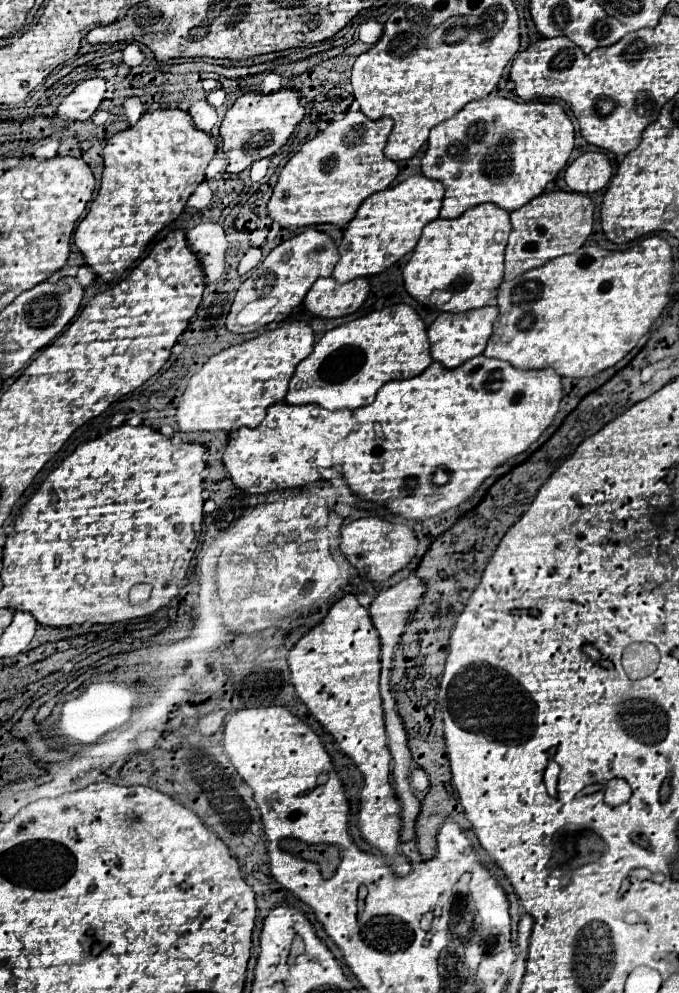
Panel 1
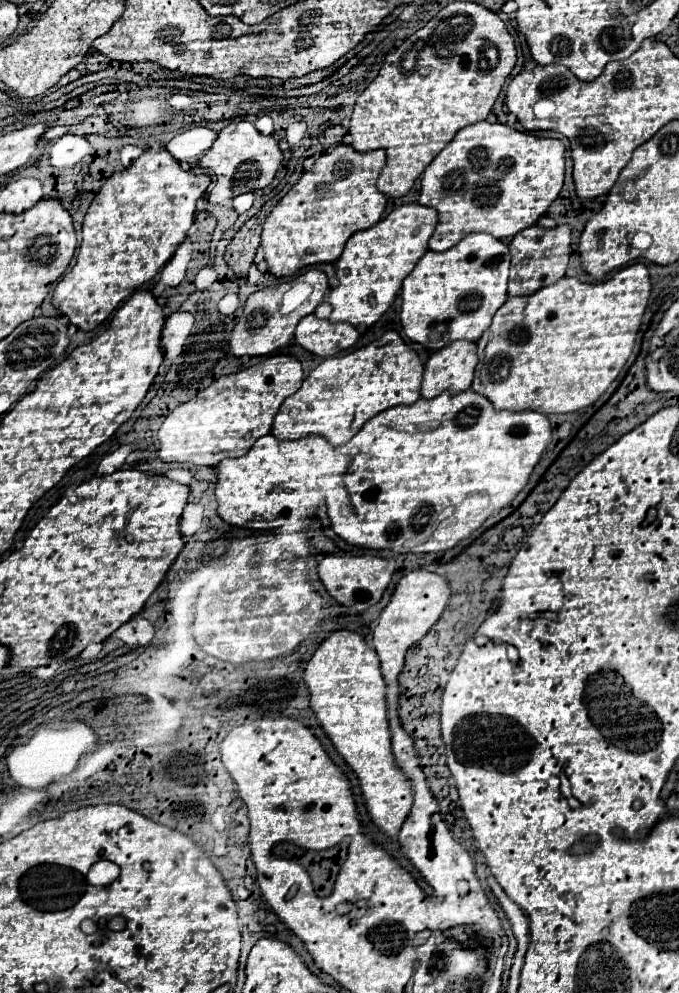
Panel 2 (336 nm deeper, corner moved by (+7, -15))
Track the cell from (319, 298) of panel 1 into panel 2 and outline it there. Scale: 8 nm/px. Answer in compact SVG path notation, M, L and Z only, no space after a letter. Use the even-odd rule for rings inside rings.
M314 313L306 315L296 327L296 343L302 349L306 349L306 351L310 351L314 355L320 355L320 357L334 357L340 351L350 349L358 341L358 337L360 335L358 335L354 325L350 325L350 323L330 323L328 319L318 319Z

